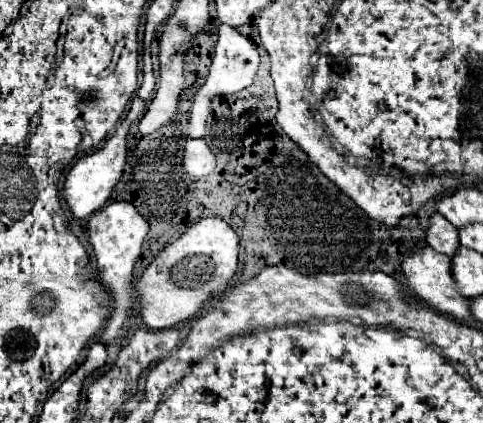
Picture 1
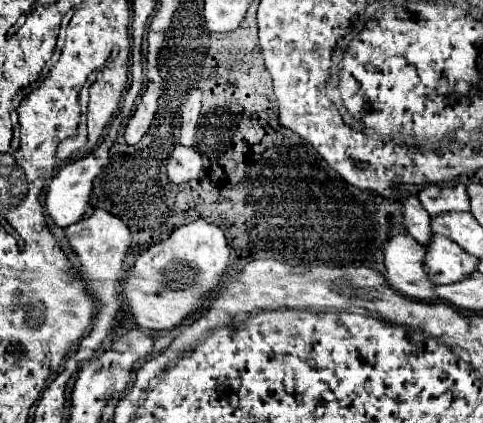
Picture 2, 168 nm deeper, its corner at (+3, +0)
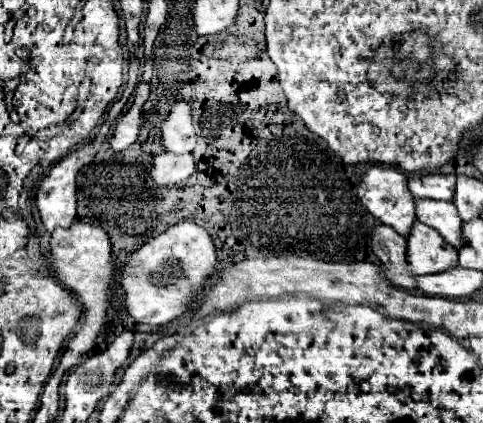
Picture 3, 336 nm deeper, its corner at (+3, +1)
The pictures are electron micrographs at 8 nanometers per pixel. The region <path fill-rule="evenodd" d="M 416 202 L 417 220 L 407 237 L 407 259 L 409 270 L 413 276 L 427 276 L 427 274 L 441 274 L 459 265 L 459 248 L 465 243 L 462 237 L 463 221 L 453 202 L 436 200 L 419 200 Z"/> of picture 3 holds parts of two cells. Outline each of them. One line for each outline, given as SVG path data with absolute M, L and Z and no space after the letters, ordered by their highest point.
M419 200L416 202L416 217L422 224L436 230L448 245L459 249L465 243L462 237L463 221L453 202Z
M418 219L412 225L407 239L407 259L413 276L441 274L459 265L459 249L448 245L436 230Z

